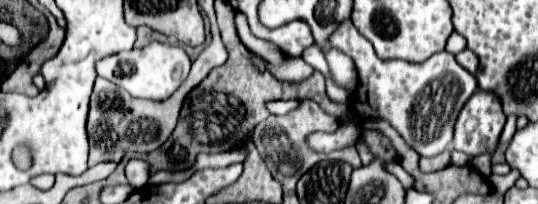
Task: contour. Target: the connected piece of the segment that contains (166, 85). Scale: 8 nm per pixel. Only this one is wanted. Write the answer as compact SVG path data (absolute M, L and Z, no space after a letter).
M151 42L141 50L119 52L101 58L95 64L97 76L125 88L135 98L147 98L147 100L167 100L175 92L175 88L179 88L185 82L189 68L191 68L191 60L181 46L169 46L161 42Z

